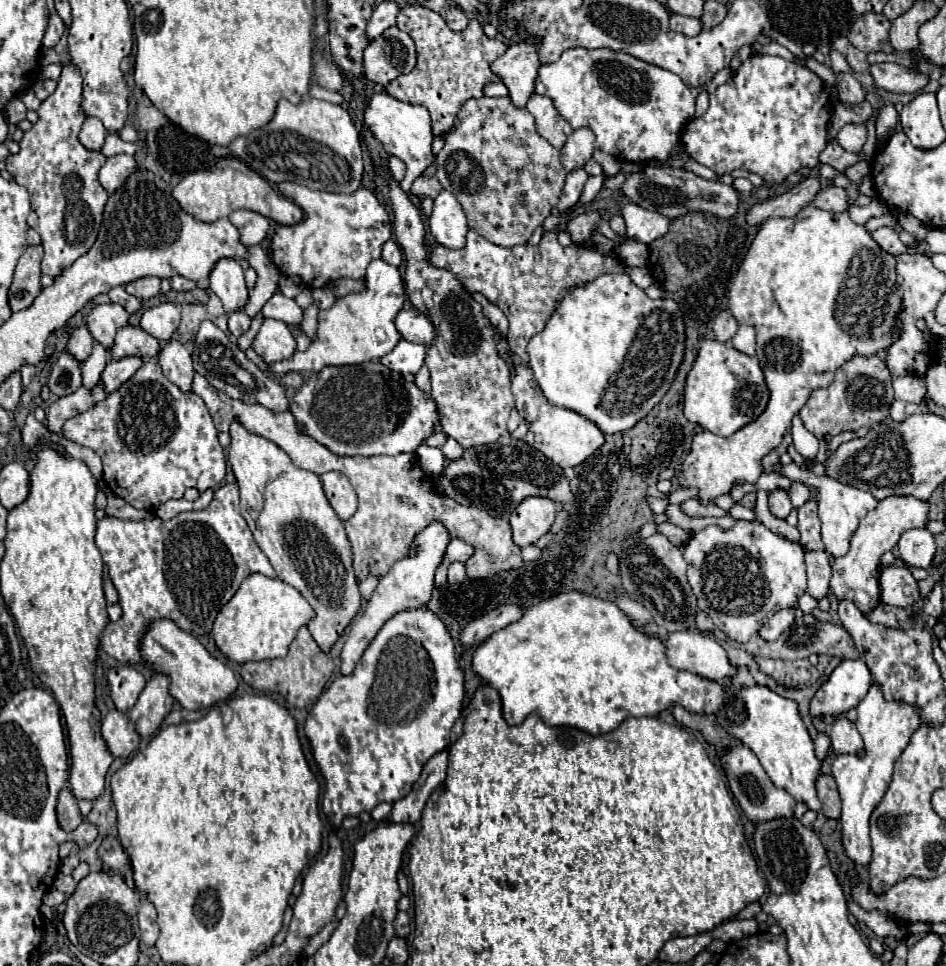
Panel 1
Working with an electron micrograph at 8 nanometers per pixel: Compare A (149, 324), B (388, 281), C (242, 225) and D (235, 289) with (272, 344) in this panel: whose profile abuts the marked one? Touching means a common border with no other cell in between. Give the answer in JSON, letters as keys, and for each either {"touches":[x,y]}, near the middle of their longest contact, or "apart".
{"A":"apart","B":{"touches":[281,359]},"C":"apart","D":"apart"}

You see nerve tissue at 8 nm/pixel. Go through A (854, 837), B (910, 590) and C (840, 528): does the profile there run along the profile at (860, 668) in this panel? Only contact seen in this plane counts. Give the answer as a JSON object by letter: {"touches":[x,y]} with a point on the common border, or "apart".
{"A":{"touches":[865,695]},"B":"apart","C":"apart"}

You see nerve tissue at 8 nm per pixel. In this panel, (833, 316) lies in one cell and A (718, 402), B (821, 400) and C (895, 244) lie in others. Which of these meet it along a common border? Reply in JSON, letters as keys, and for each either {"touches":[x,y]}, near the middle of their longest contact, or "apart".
{"A":{"touches":[768,395]},"B":{"touches":[833,378]},"C":{"touches":[881,247]}}

